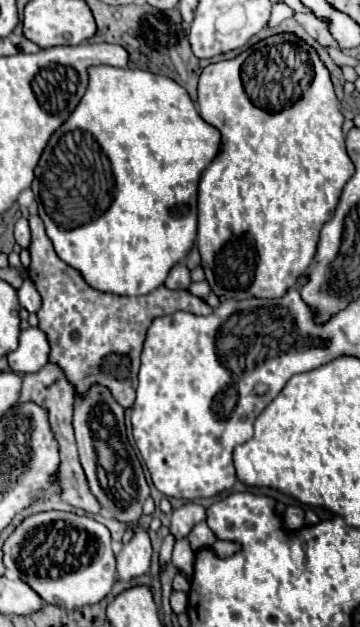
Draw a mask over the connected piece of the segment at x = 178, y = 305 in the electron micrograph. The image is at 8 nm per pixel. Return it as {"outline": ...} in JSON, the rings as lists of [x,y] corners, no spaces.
{"outline":[[[29,216],[31,226],[31,266],[29,278],[37,286],[43,306],[37,312],[39,328],[47,334],[51,352],[49,362],[57,364],[65,374],[67,382],[73,386],[77,396],[85,396],[91,386],[107,386],[113,398],[123,408],[131,408],[135,402],[137,372],[139,372],[139,354],[143,348],[145,332],[153,318],[173,314],[173,312],[191,312],[199,316],[209,316],[213,308],[189,294],[187,290],[167,290],[165,286],[155,288],[153,292],[129,298],[115,296],[93,290],[81,278],[81,274],[67,266],[53,250],[51,240],[45,234],[45,226],[39,216]]]}

